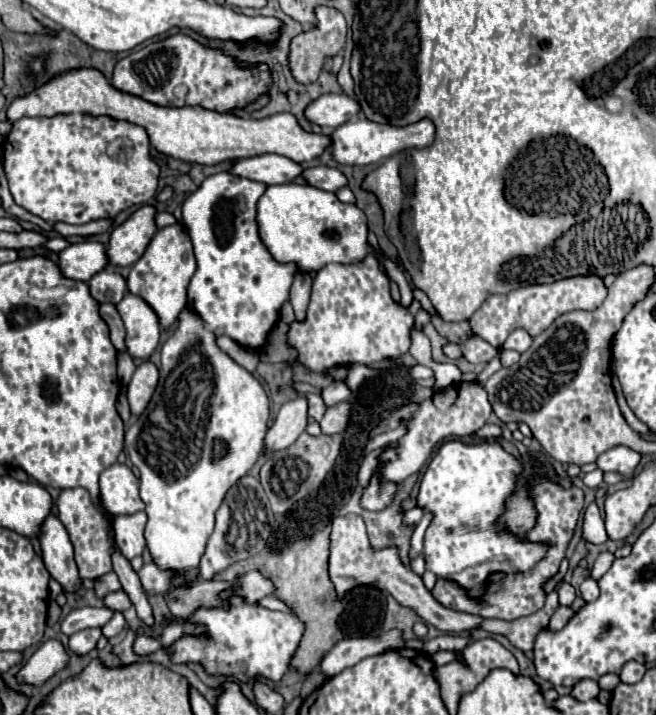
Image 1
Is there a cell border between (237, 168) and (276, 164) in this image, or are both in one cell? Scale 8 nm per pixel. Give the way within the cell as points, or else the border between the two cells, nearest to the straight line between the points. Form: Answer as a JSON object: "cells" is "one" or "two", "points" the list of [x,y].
{"cells":"one","points":[[242,165]]}

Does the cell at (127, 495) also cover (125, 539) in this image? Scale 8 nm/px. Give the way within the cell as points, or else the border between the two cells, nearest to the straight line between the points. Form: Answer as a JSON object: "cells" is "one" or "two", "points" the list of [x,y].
{"cells":"two","points":[[113,518],[116,518],[118,515],[131,515],[132,513],[137,513],[138,511],[145,510]]}

